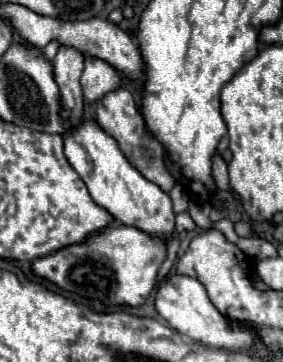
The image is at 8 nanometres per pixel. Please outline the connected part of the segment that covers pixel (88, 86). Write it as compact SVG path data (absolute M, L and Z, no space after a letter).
M97 57L85 59L81 87L83 87L83 95L87 101L93 101L93 103L99 101L107 91L113 91L121 83L123 81L121 81L119 73L103 59L97 59Z

